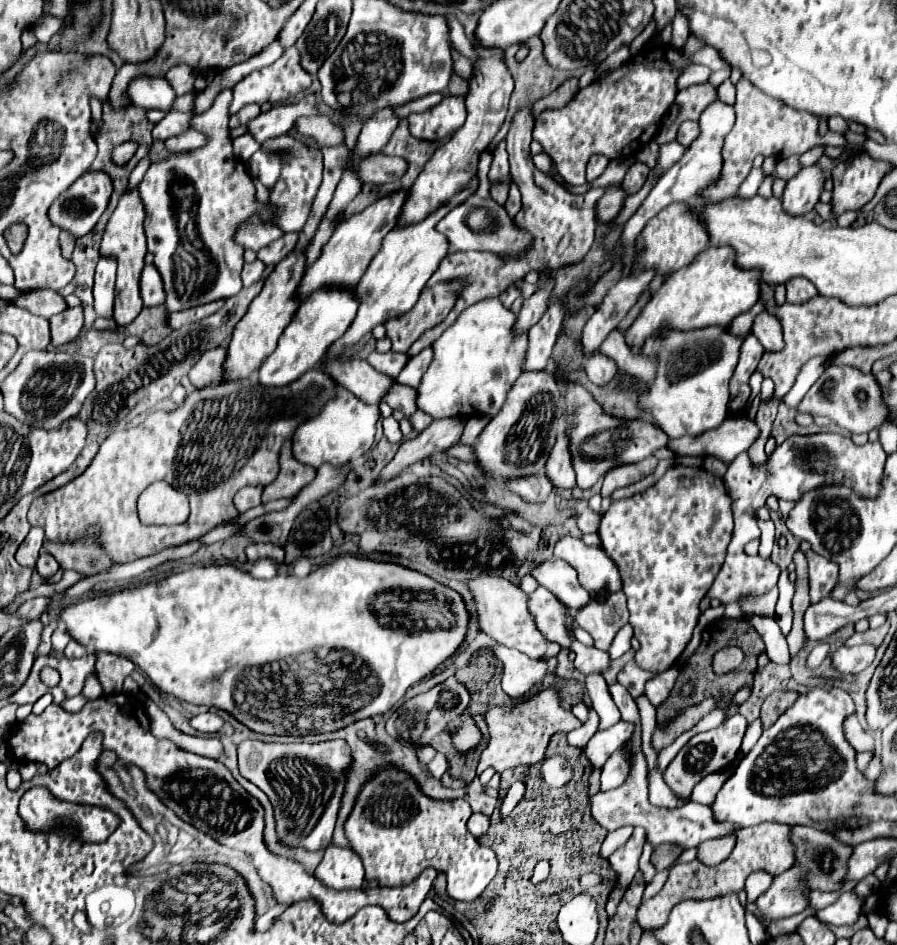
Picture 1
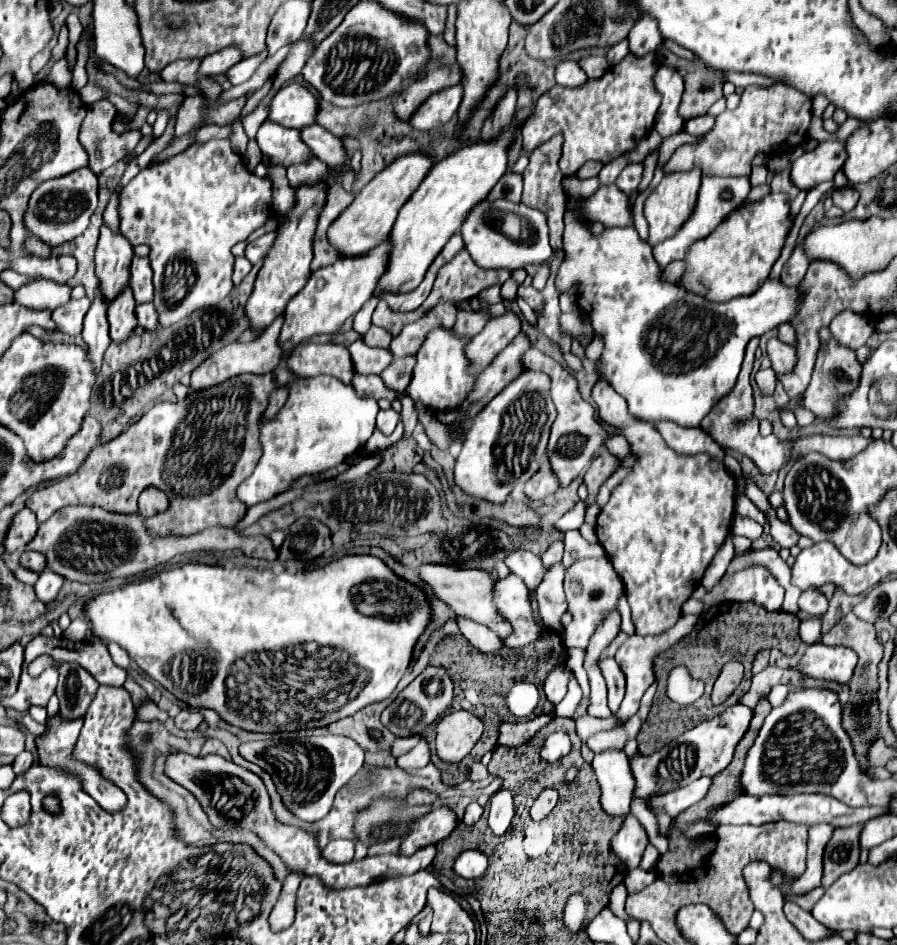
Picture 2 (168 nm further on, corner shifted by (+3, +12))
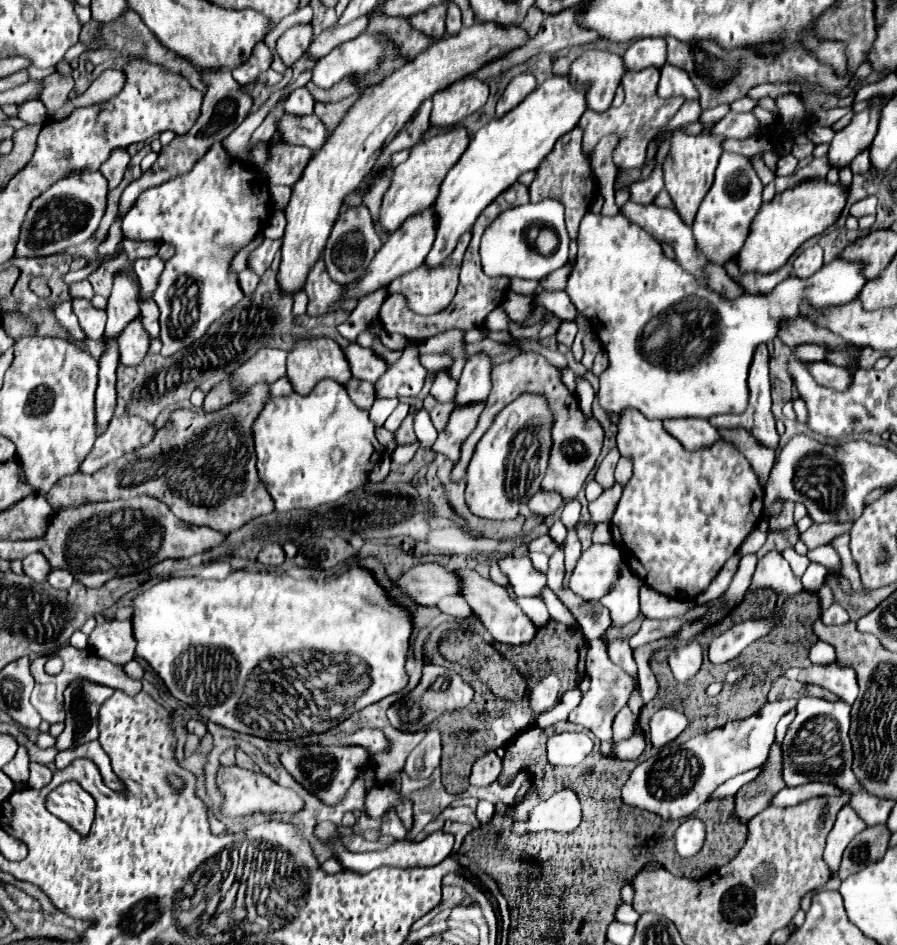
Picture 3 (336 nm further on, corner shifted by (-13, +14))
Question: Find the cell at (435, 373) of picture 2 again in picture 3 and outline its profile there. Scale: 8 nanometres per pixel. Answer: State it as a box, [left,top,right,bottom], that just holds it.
[430,368,458,402]

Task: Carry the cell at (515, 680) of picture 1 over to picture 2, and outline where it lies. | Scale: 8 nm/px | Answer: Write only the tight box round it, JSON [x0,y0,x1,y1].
[454,616,502,652]

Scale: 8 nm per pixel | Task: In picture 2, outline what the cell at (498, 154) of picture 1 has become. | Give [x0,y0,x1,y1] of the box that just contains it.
[482,88,516,140]

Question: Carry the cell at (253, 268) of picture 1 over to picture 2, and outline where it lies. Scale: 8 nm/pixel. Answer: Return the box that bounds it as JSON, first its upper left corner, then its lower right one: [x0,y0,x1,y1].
[232,258,252,286]

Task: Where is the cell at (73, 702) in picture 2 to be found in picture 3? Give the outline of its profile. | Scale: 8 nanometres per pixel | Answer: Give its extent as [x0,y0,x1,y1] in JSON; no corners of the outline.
[56,680,114,750]

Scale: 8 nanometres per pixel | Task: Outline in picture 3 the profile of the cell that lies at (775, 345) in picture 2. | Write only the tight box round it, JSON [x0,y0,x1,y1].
[806,362,852,390]

